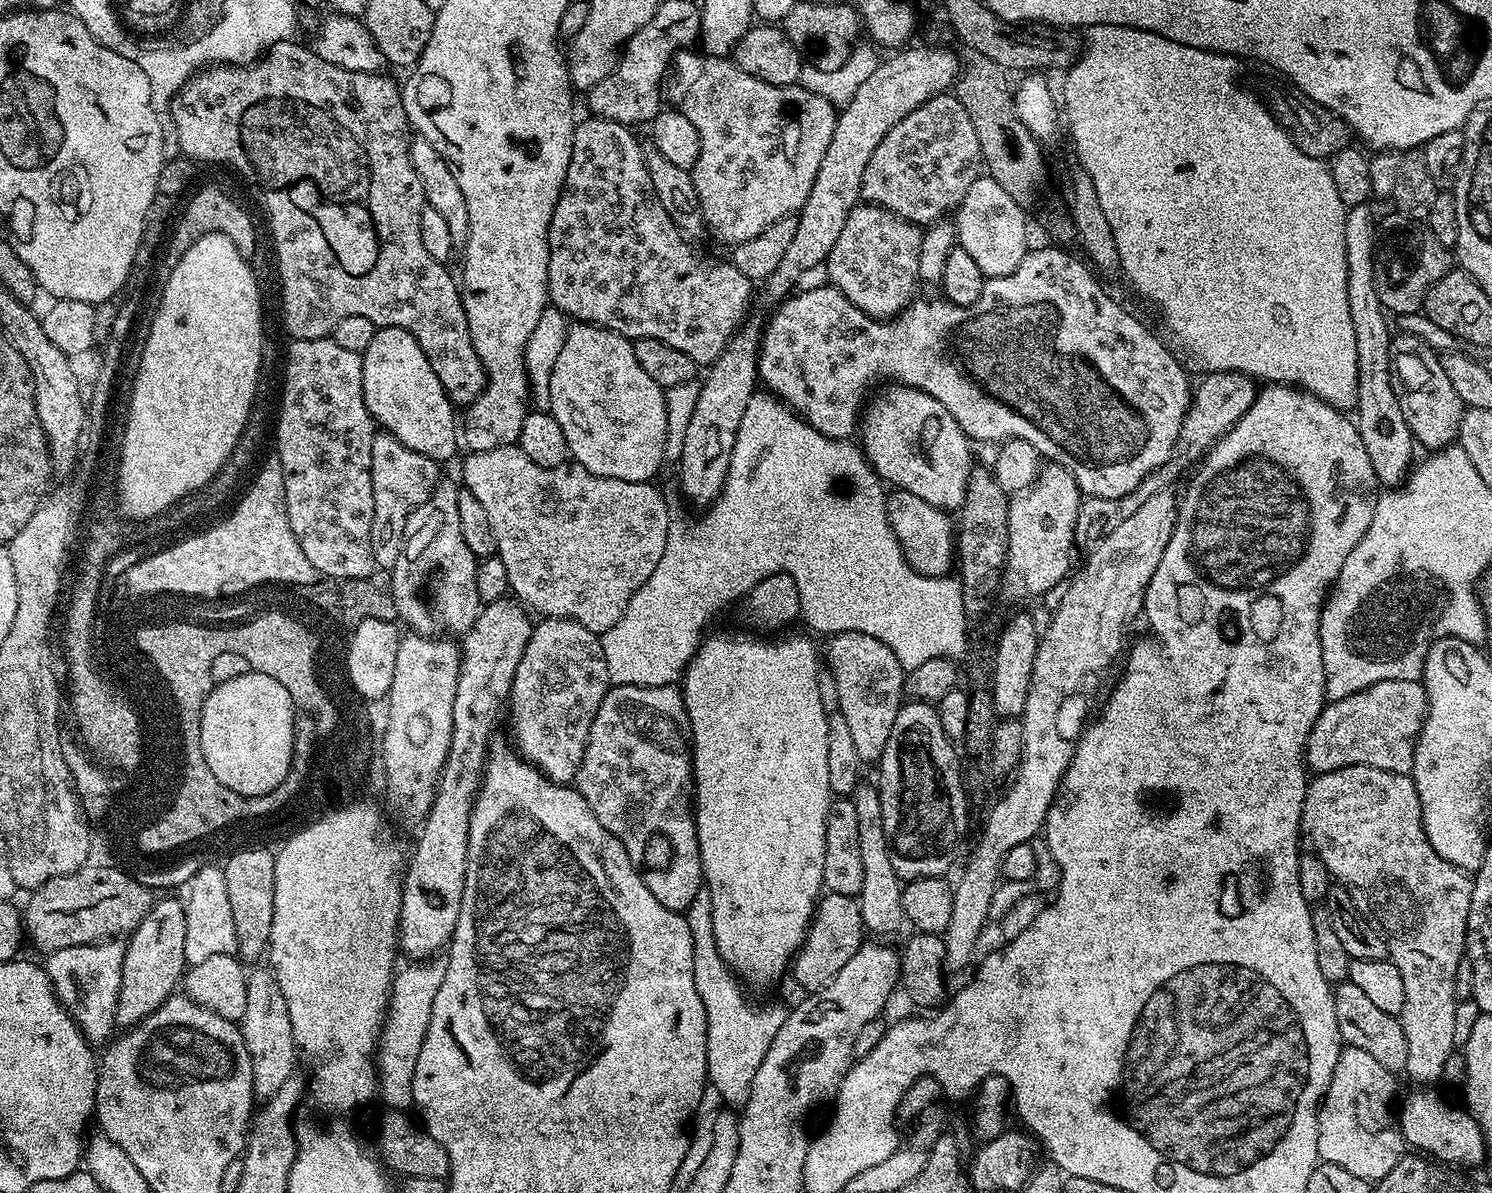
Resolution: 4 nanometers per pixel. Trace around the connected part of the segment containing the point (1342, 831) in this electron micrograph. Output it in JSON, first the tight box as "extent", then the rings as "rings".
{"extent":[1300,764,1473,1086],"rings":[[[1351,764],[1345,768],[1336,768],[1333,770],[1333,772],[1319,773],[1315,779],[1309,783],[1306,794],[1304,795],[1304,809],[1300,815],[1300,831],[1302,833],[1303,839],[1306,841],[1307,847],[1311,849],[1311,851],[1315,852],[1318,858],[1322,858],[1322,862],[1326,862],[1326,870],[1332,876],[1333,881],[1335,881],[1337,885],[1344,887],[1345,890],[1350,893],[1350,895],[1354,898],[1354,906],[1358,906],[1360,913],[1363,914],[1368,919],[1368,921],[1370,921],[1370,923],[1375,926],[1377,932],[1379,932],[1380,936],[1386,942],[1386,946],[1388,947],[1388,955],[1392,961],[1392,964],[1394,966],[1398,966],[1398,974],[1402,974],[1402,987],[1406,990],[1406,1003],[1403,1004],[1402,1010],[1400,1011],[1400,1015],[1398,1017],[1400,1025],[1402,1026],[1402,1034],[1406,1034],[1406,1066],[1404,1067],[1403,1075],[1405,1077],[1409,1076],[1409,1078],[1412,1079],[1414,1083],[1416,1083],[1416,1086],[1435,1085],[1432,1083],[1434,1083],[1435,1080],[1443,1074],[1444,1067],[1447,1066],[1448,1059],[1450,1059],[1452,1056],[1452,1051],[1454,1051],[1454,1049],[1457,1047],[1456,1043],[1454,1042],[1454,1014],[1456,1013],[1456,1005],[1458,1003],[1458,995],[1456,996],[1456,975],[1459,974],[1460,964],[1462,968],[1462,961],[1466,956],[1466,945],[1464,943],[1464,939],[1468,933],[1468,915],[1470,914],[1470,898],[1472,897],[1473,877],[1469,875],[1465,869],[1456,868],[1454,865],[1446,862],[1446,860],[1439,856],[1439,854],[1434,850],[1434,846],[1430,846],[1430,842],[1426,838],[1424,823],[1422,822],[1422,806],[1418,802],[1418,790],[1414,786],[1411,775],[1403,776],[1402,774],[1394,774],[1393,772],[1387,772],[1386,770],[1378,770],[1369,764]]]}

